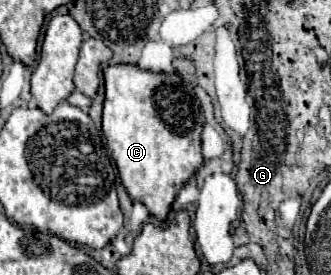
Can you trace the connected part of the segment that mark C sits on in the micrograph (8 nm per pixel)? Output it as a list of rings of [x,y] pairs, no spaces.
[[[126,64],[108,66],[104,70],[104,82],[106,82],[106,100],[104,100],[102,132],[106,136],[106,144],[112,152],[112,158],[118,166],[122,186],[126,188],[128,196],[132,200],[142,202],[152,216],[156,216],[158,220],[166,220],[180,188],[204,164],[200,152],[200,134],[204,126],[204,116],[200,114],[198,102],[192,96],[192,86],[188,86],[178,74],[166,74],[166,72],[156,74]]]

